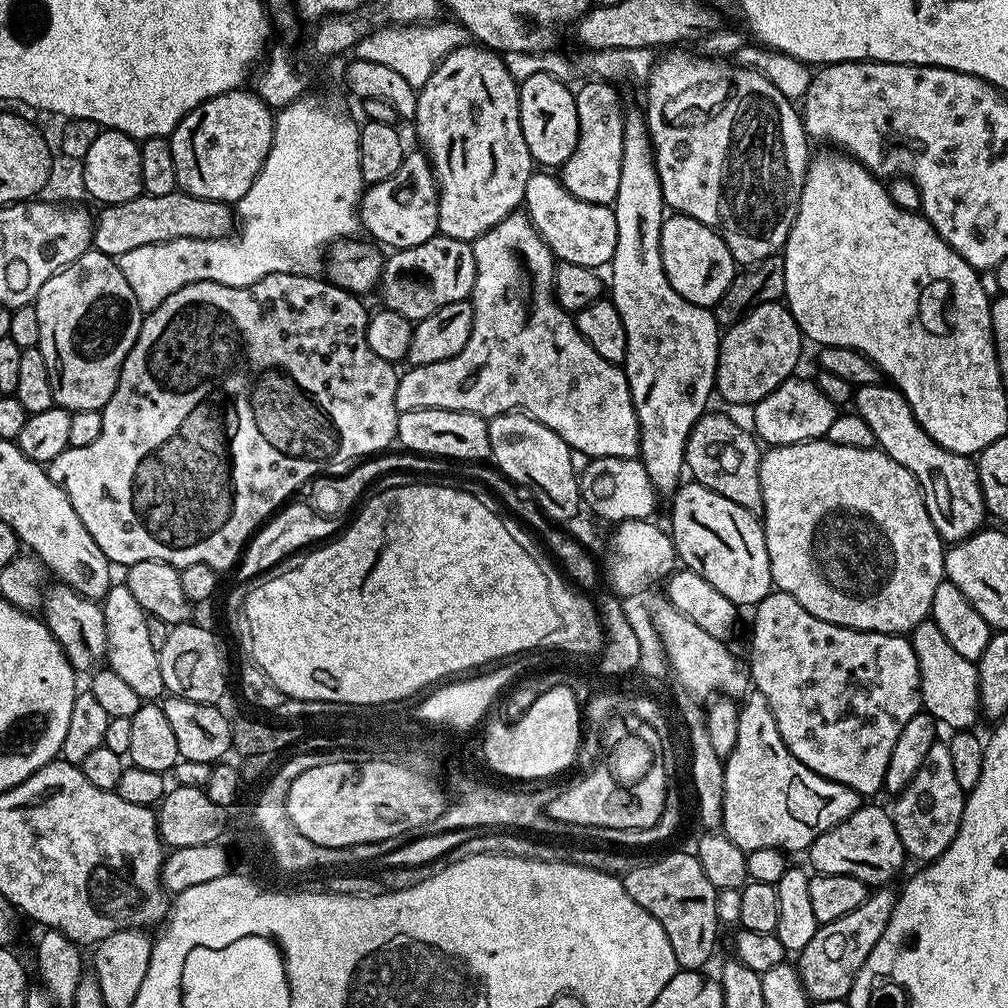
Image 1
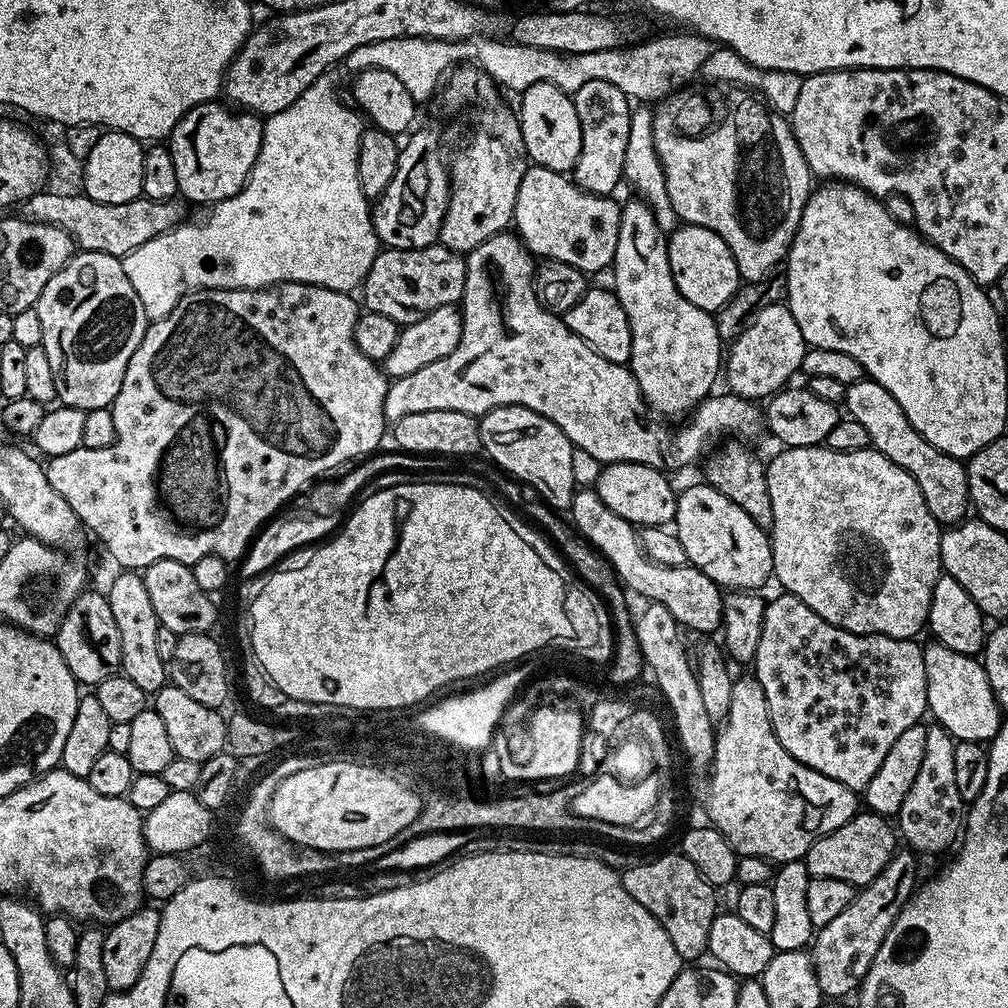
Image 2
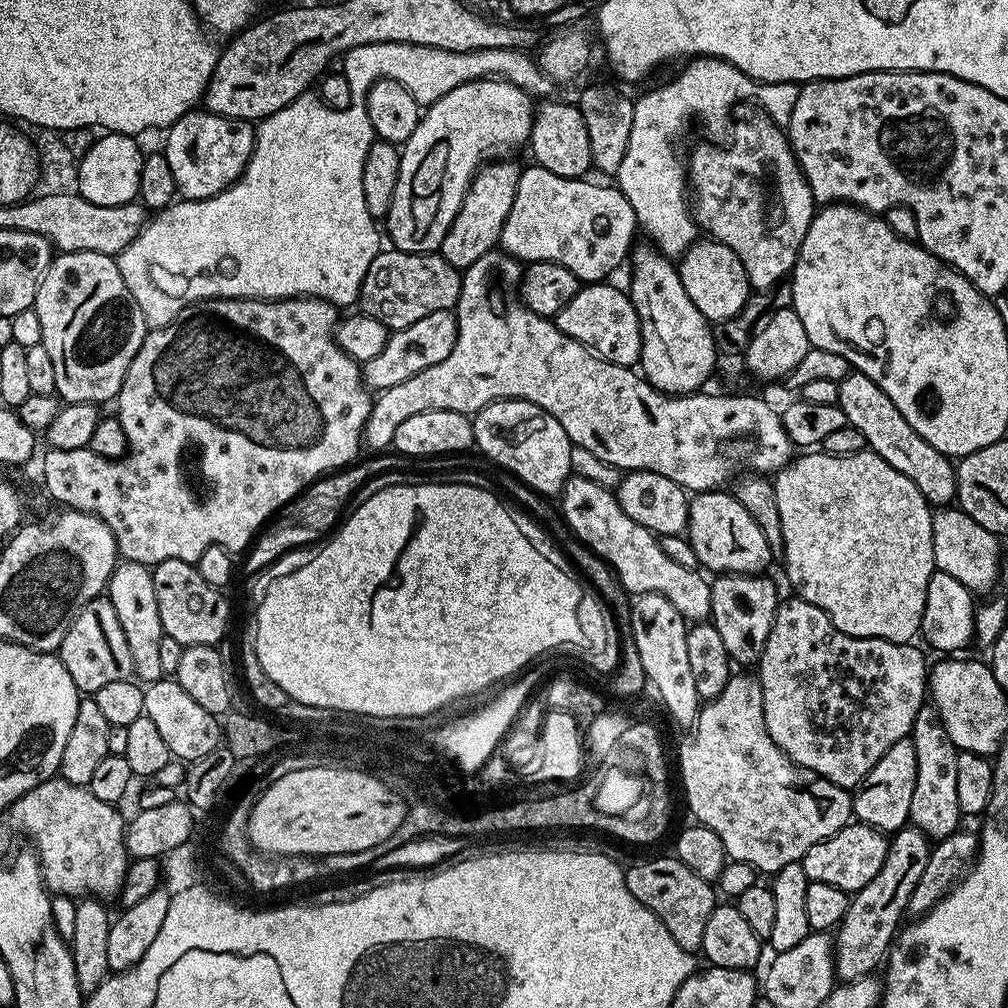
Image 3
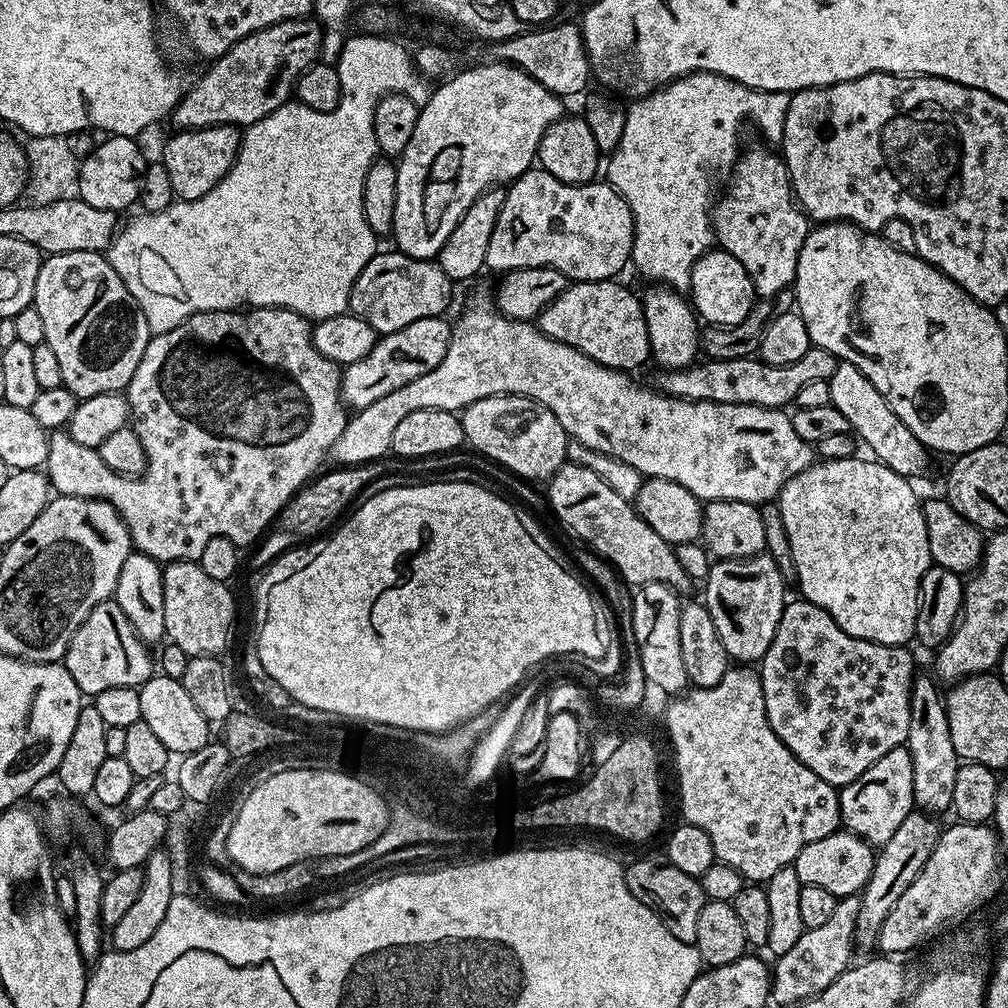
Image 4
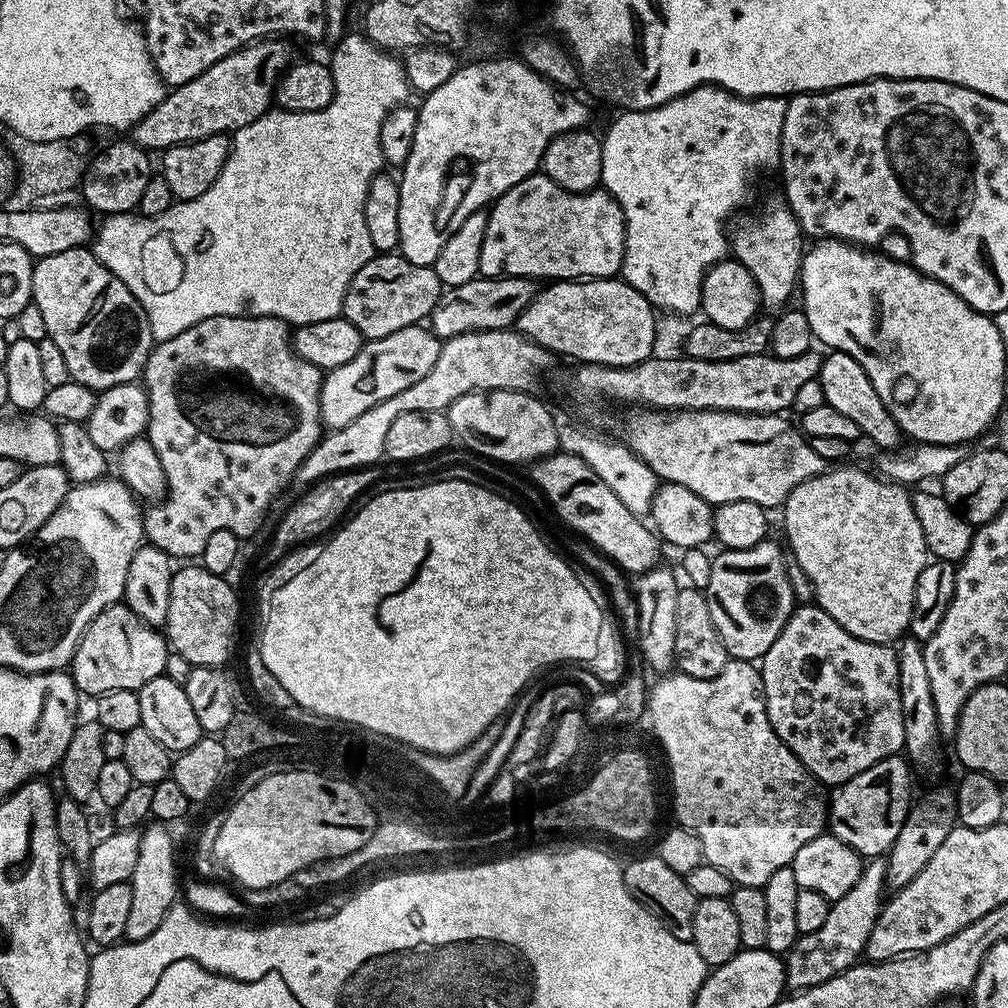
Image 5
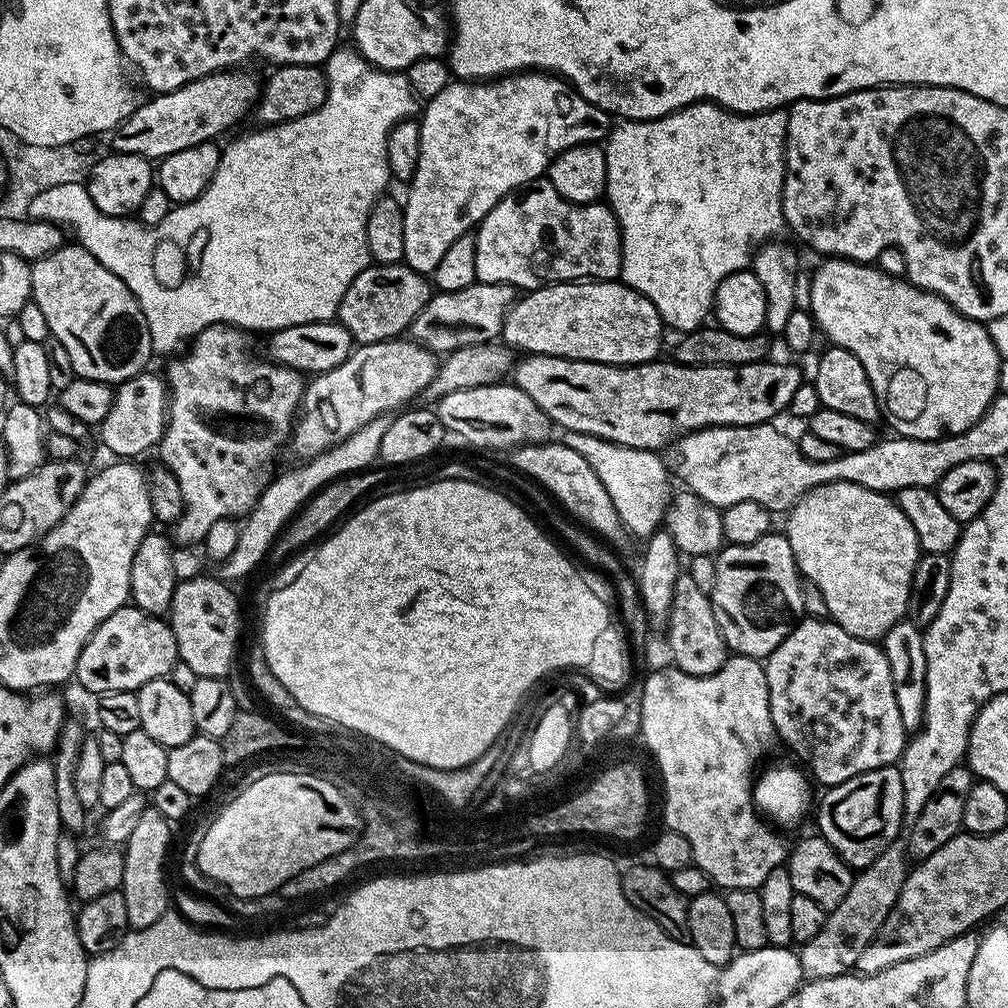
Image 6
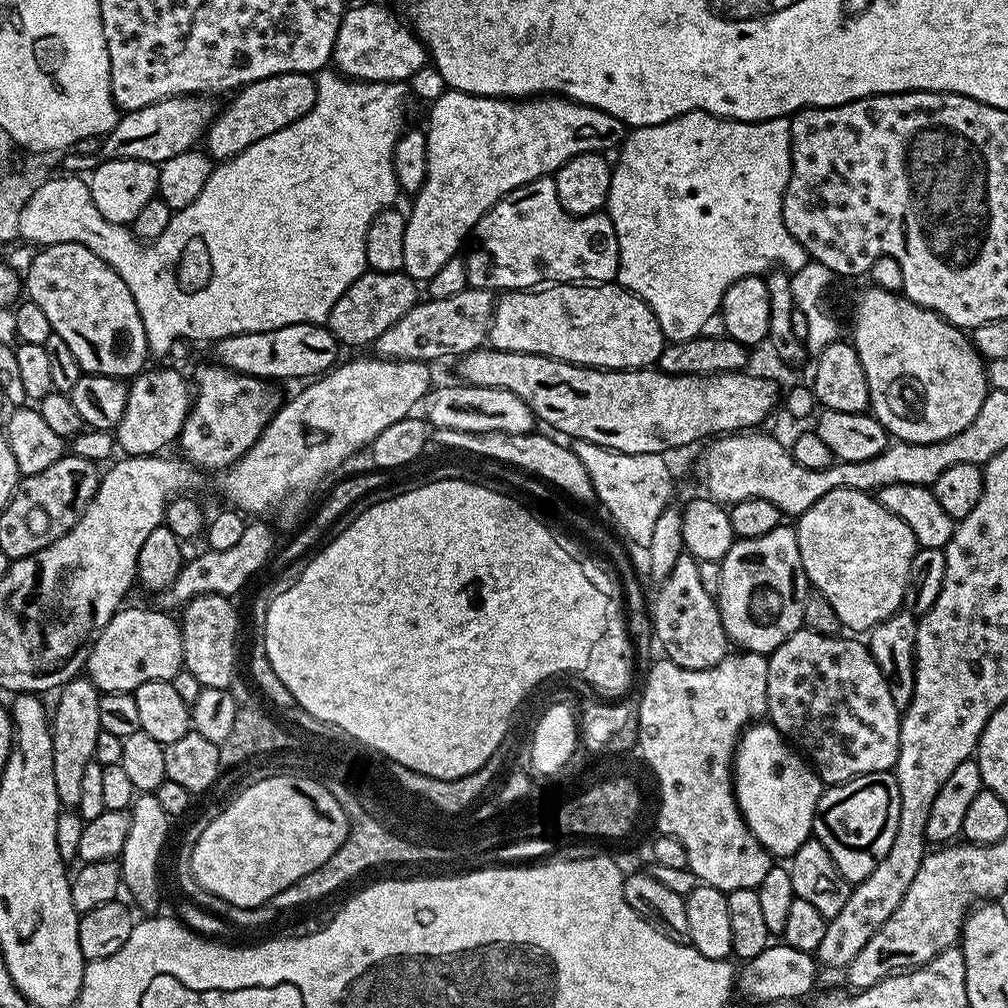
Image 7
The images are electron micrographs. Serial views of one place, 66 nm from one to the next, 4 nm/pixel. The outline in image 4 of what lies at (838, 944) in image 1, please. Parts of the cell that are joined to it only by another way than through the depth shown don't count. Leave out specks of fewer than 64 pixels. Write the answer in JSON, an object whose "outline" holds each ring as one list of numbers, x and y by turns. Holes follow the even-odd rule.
{"outline":[[919,810,906,814,902,826,894,830,890,842,879,845,876,852,876,865,864,887,860,897,860,913,856,923,855,947,873,948,878,945,878,934,882,930,882,922,886,922,886,914,893,910,895,902,905,893,906,888,919,876,923,864,930,858,935,844,939,840,942,824,939,824,935,815]]}

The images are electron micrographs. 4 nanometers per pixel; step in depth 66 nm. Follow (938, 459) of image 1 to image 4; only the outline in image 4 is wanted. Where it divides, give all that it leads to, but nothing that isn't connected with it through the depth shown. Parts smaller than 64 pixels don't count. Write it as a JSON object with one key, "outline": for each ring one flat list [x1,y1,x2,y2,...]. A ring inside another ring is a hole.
{"outline":[[837,363,834,374,828,379,828,385,832,405,838,410,838,414,842,414,842,418,846,418,849,429,855,433,863,447,865,444,872,451,869,453,875,459,899,476,917,478,916,476,927,470,929,449,925,448,923,442,908,429,906,422,902,422,902,418,898,418,898,414,894,414,894,410,888,408,886,398,878,394,870,378,866,378,866,374,858,370,858,366]]}

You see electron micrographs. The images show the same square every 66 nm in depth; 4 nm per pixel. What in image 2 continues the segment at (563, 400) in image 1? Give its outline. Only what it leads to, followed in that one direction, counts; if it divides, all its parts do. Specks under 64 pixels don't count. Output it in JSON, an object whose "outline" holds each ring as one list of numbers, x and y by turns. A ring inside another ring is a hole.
{"outline":[[508,230,502,231,467,253,466,259,462,338,458,346,446,354,446,358,438,358,438,362,430,362,422,366,422,370,414,370,414,374,395,377,389,383,384,407,385,421,395,422,406,418,406,414,430,410,454,410,479,418,498,406,517,404,550,418,550,422,554,422,554,426,570,438,572,445,592,454,601,465,625,460,631,464,649,464,651,468,658,469,684,468,694,463,711,446,712,440,719,436,731,437,731,432,744,432,759,420,761,423,761,413,760,416,756,413,757,405,753,401,731,394,713,394,696,405,676,436,672,436,671,430,664,425,667,423,654,418,631,367,602,358,602,354,598,354,566,326,563,318,544,307,536,296,537,261,519,236]]}

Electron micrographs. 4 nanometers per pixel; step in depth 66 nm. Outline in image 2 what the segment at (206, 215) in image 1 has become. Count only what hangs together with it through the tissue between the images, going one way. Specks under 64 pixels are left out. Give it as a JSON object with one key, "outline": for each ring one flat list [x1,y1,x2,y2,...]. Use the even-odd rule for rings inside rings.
{"outline":[[41,190,24,201,22,216,25,220,37,220,40,224,58,226,67,236,71,236,73,245,77,249,123,258,138,250,138,246,150,242,150,238,160,236,181,223,185,219,183,206,185,207,179,199,145,200,143,198,107,204,94,202,94,198,83,194,76,197,63,197]]}

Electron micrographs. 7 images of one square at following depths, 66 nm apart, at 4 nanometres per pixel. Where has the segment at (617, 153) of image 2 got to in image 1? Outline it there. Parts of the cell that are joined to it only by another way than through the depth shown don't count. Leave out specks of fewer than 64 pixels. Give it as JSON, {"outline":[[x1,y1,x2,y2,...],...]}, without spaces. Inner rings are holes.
{"outline":[[599,78,575,89,578,110,578,146,574,154,558,169,558,179,574,194,586,202,611,205,618,194,618,178,622,178,622,138,626,104,620,101,615,83]]}

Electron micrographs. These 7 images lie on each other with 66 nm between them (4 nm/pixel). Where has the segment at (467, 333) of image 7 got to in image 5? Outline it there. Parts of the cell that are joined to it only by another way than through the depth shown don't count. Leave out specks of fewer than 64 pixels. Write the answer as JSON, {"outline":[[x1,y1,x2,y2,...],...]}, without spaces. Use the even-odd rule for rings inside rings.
{"outline":[[490,276,466,282,457,288,440,293,440,301,434,306,430,327,441,341,467,332,498,332,508,330,519,321,521,314,536,300,537,281,525,276]]}

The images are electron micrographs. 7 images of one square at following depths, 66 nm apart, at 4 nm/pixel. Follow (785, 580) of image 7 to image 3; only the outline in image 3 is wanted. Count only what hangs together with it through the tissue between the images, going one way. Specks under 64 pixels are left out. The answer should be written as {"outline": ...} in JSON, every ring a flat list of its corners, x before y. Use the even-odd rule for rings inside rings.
{"outline":[[721,573,711,581,711,621,735,665,757,665,764,652,776,607,780,601,773,582,762,574]]}

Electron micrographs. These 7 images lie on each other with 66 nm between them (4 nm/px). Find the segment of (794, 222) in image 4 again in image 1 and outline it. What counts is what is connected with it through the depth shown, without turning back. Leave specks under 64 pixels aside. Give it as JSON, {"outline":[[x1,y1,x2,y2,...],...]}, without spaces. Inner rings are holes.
{"outline":[[664,56,652,65,652,72,646,81,648,87,648,135,652,138,652,148,656,151,656,173,662,186,664,203,673,213,682,216,693,216,698,218,706,226,710,226,720,237,728,243,728,249,732,257,736,259,737,265,753,266,760,263,768,256,775,256,784,247,788,240,790,230,794,226,796,207,800,205,802,186,806,178,810,151,810,137,804,130,804,121,797,105,788,100,778,86,774,86,761,72,755,72,753,68,744,68,735,62,729,62,724,58,713,58,711,56]]}

